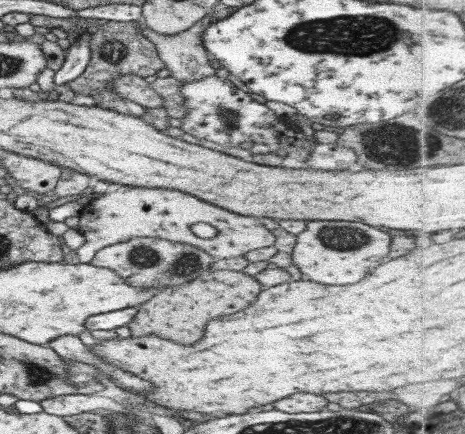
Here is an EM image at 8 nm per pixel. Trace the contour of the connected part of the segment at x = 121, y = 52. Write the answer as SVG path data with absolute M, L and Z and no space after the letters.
M88 18L84 23L88 25L85 31L91 33L88 42L90 59L83 73L68 83L75 95L89 95L100 102L100 107L108 108L110 101L121 100L113 91L107 89L110 80L122 74L134 74L144 78L164 68L154 45L139 32L138 20L124 23L107 21L97 26Z

